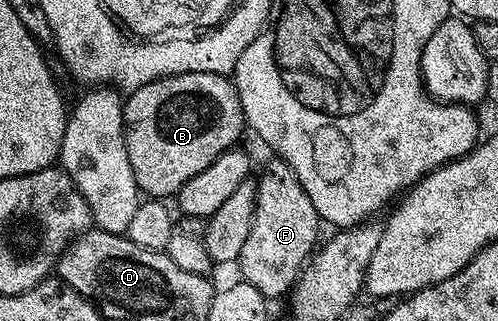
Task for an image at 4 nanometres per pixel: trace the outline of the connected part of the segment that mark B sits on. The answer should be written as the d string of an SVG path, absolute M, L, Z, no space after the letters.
M204 72L162 76L130 93L123 105L123 126L133 178L137 178L140 193L151 198L174 197L189 178L197 178L205 166L213 166L221 154L232 151L245 133L243 111L234 83L226 76Z

